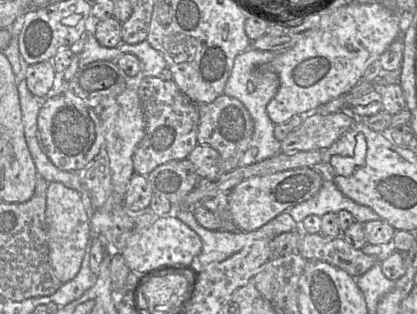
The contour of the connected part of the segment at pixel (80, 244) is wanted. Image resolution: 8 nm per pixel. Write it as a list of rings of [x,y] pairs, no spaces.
[[[49,182],[46,190],[45,225],[48,240],[49,260],[58,279],[62,282],[72,280],[80,270],[87,246],[91,241],[90,218],[78,191],[59,182]]]

